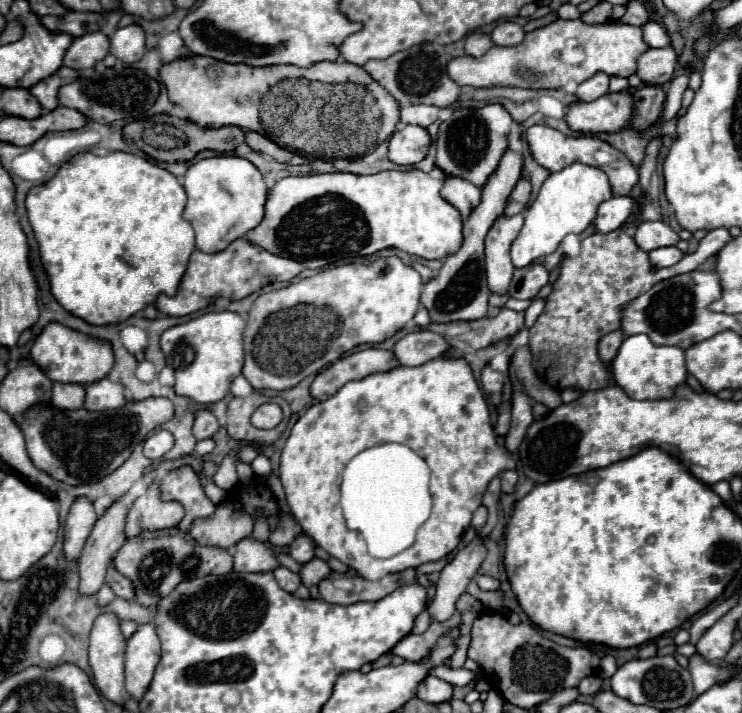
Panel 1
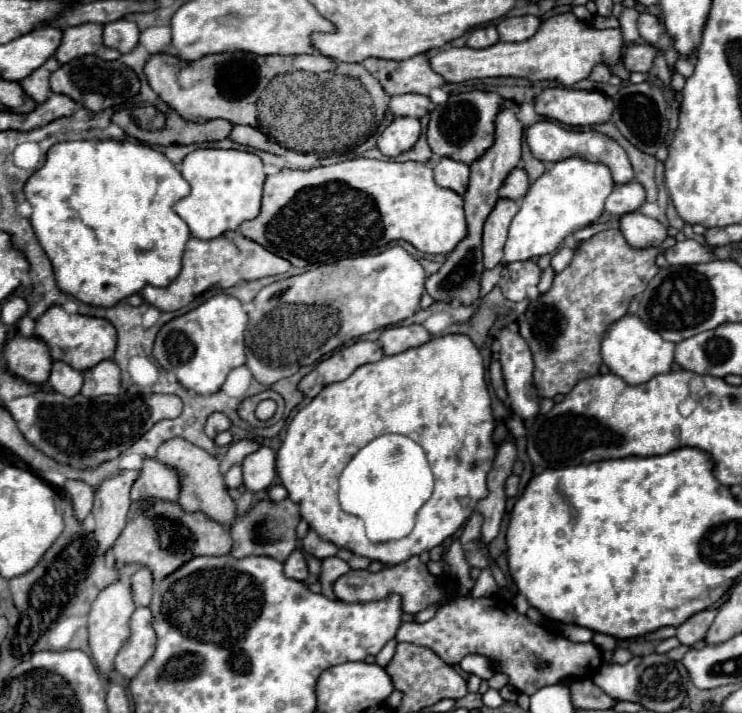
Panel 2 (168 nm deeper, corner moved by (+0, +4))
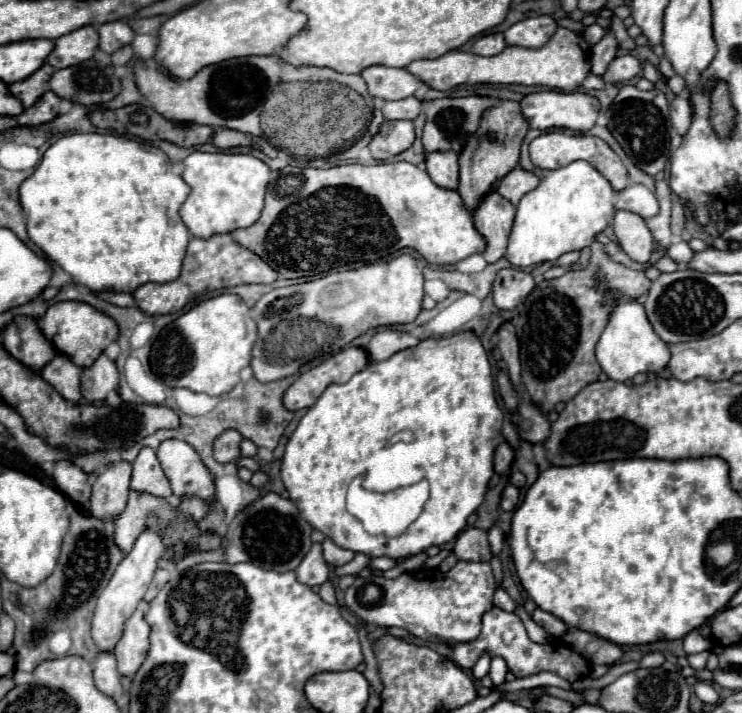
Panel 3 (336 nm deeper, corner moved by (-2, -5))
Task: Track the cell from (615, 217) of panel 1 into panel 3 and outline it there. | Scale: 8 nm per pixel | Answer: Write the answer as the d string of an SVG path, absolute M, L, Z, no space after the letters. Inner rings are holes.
M629 185L627 189L617 193L615 209L631 211L643 219L649 219L649 217L657 215L659 203L657 203L657 197L645 185Z

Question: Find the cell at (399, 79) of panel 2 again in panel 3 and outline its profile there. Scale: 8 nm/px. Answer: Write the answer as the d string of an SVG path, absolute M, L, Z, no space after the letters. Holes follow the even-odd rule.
M385 65L367 67L361 77L367 81L369 93L377 99L399 101L405 97L413 97L419 87L425 87L421 79L411 75L407 69L391 69Z

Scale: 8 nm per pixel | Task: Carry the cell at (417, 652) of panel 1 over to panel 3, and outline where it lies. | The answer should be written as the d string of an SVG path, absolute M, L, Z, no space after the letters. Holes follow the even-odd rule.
M499 607L489 609L483 615L483 627L477 639L469 641L469 643L455 643L451 645L451 659L461 667L461 669L471 669L477 659L483 653L489 653L491 657L501 657L505 659L509 671L515 677L529 677L529 675L537 675L541 671L551 671L567 681L577 681L581 677L587 677L591 673L591 665L587 659L583 659L577 651L573 651L567 643L561 641L551 641L551 643L533 643L527 637L527 631L521 623L521 619L515 613L507 613Z

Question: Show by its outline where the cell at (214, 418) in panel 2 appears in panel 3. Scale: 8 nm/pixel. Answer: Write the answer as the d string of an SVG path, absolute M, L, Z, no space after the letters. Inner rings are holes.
M227 429L223 431L215 443L213 443L213 453L215 453L215 459L219 463L225 463L225 461L237 461L241 455L239 455L239 443L241 443L241 435L233 429Z

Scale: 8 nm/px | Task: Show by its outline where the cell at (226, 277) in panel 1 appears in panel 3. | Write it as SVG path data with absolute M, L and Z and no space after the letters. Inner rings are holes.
M225 233L225 235L213 235L211 239L197 239L197 237L191 239L187 247L187 255L183 259L181 275L175 281L165 285L145 283L133 293L133 297L137 301L137 307L147 315L169 315L169 313L181 311L197 295L203 295L207 291L229 289L229 287L247 285L247 283L271 285L277 279L279 279L279 273L275 269L271 269L259 255L241 247L239 243L233 241L229 233Z

